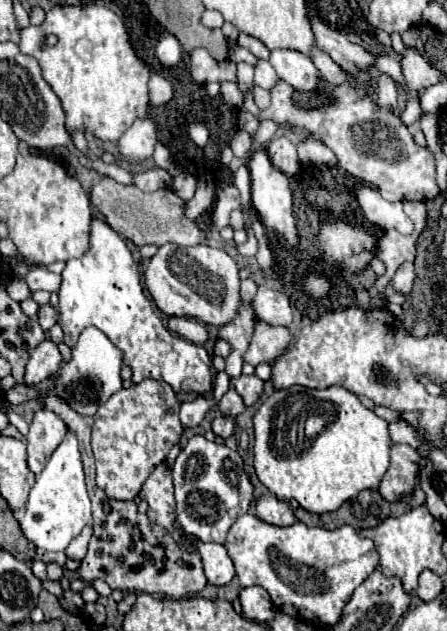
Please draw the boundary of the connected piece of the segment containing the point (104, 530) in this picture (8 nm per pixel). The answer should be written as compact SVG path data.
M48 396L46 400L42 398L40 402L48 410L54 410L80 440L80 454L82 454L84 472L86 472L86 486L88 486L88 494L92 500L94 534L88 544L88 554L80 562L76 574L86 582L100 578L112 590L124 590L124 592L138 592L138 594L148 592L148 594L162 594L170 598L186 598L186 596L200 592L206 586L206 576L202 570L200 556L174 544L172 538L166 536L162 528L152 526L146 514L136 512L134 502L112 500L96 486L96 480L94 480L96 466L94 466L92 448L90 448L92 418L80 416L64 400L56 396Z

